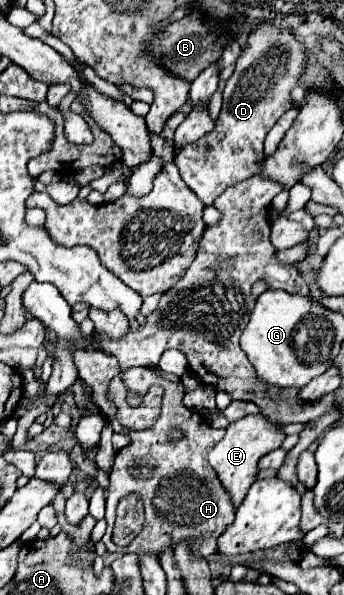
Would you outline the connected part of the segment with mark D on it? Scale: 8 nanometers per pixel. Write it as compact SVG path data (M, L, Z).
M273 21L255 23L255 31L247 37L247 47L241 49L235 71L223 89L223 109L215 129L197 143L183 147L175 157L181 179L205 205L213 205L227 187L247 181L261 169L263 139L277 119L293 107L291 91L299 85L305 61L307 47L289 27L279 27Z

